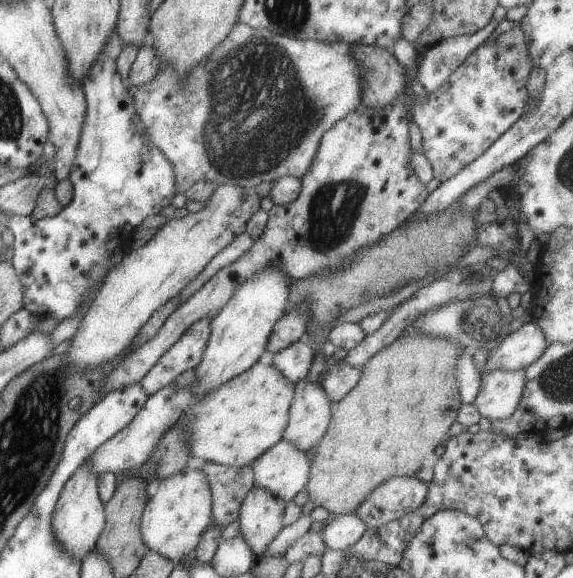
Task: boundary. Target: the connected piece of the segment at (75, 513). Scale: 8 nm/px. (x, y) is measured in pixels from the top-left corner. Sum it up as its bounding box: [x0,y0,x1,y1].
[51,460,105,562]

